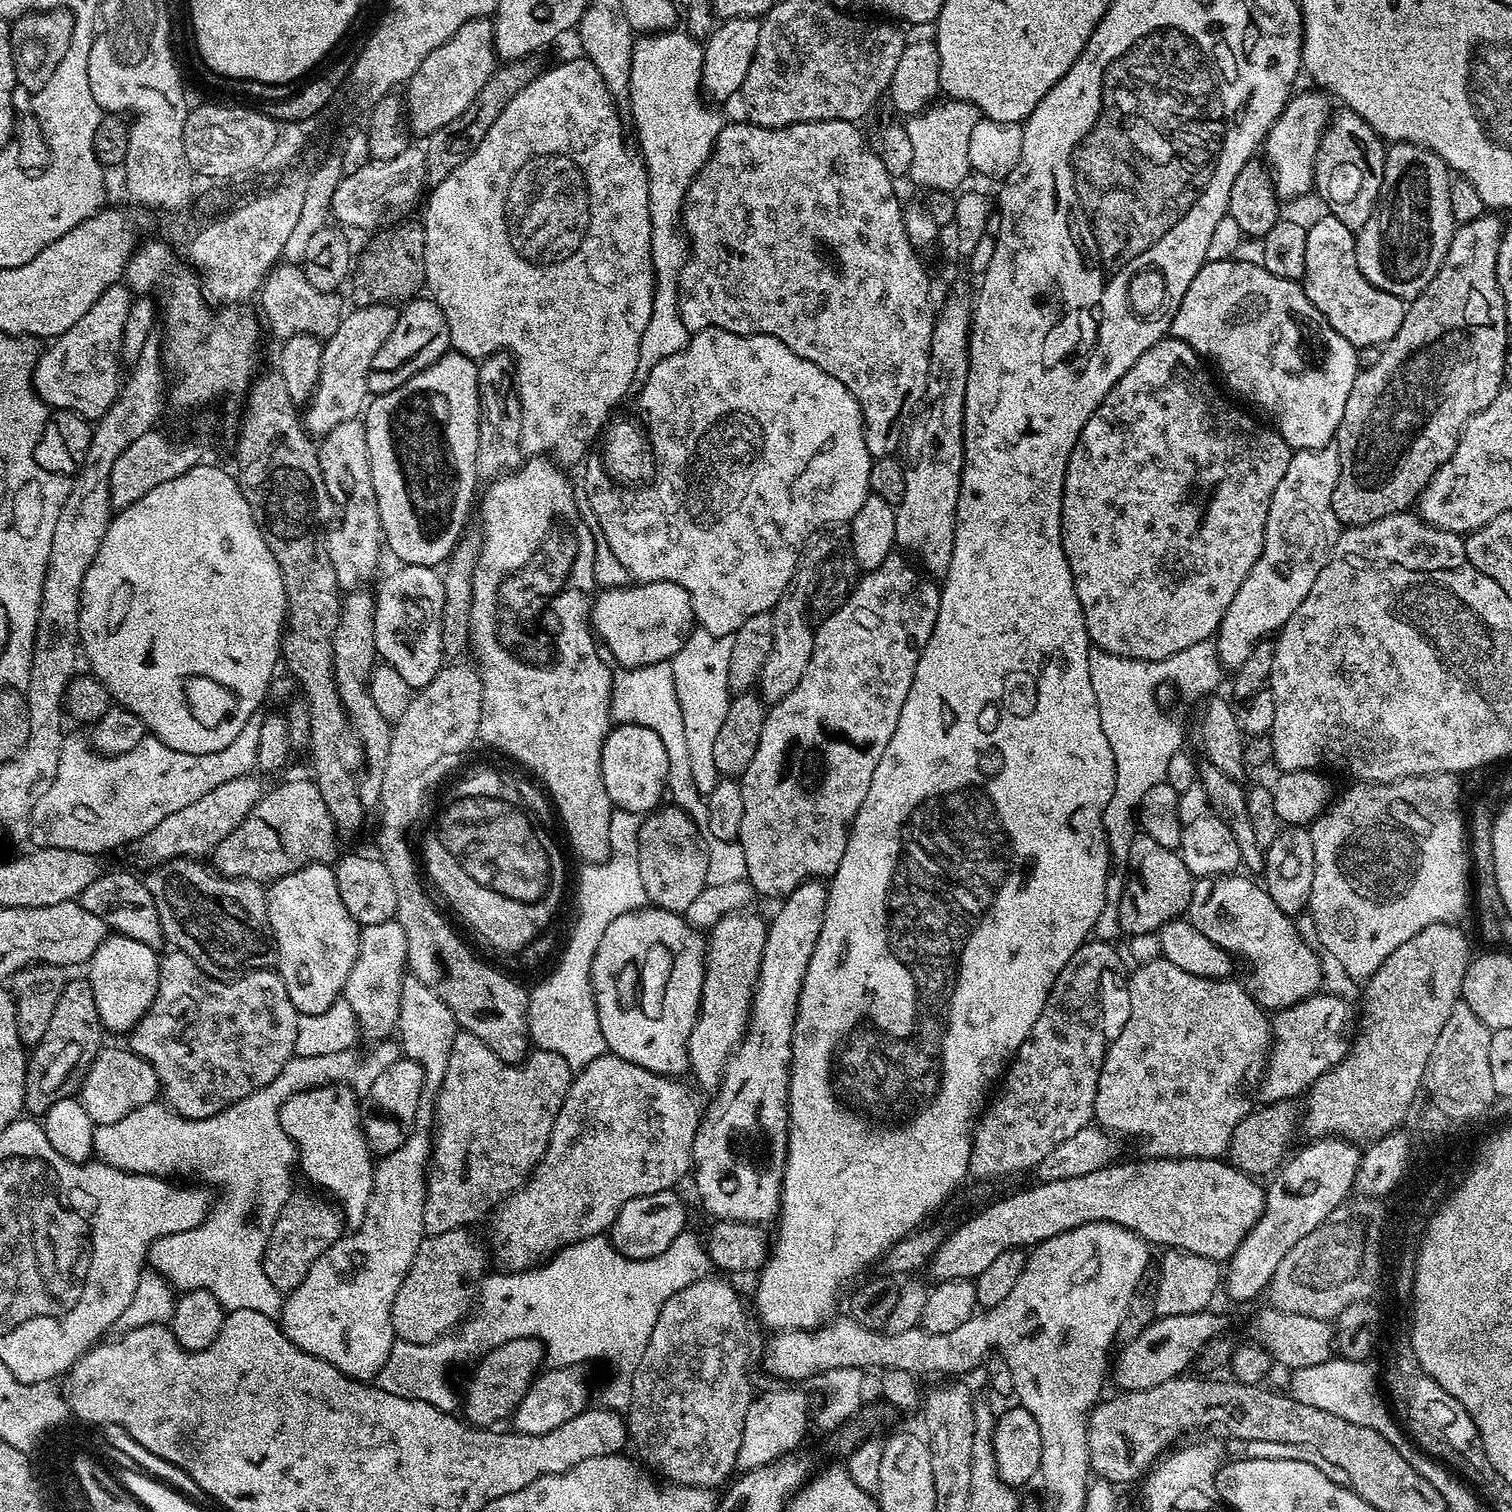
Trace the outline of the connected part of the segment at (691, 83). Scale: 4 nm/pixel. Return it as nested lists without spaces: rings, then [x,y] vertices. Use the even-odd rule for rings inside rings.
[[[671,30],[657,32],[655,34],[644,34],[635,41],[633,46],[633,58],[630,62],[630,86],[628,87],[628,95],[626,103],[632,107],[632,120],[636,123],[636,136],[640,139],[640,148],[644,151],[644,160],[642,156],[642,167],[648,172],[648,193],[650,194],[650,226],[652,233],[650,234],[650,242],[652,243],[652,265],[656,274],[656,289],[654,290],[654,302],[650,310],[650,322],[646,322],[646,330],[642,330],[642,342],[638,346],[638,366],[636,367],[635,383],[637,385],[644,384],[646,378],[650,374],[650,370],[654,370],[654,366],[658,366],[658,362],[662,362],[662,358],[666,358],[670,354],[678,354],[683,350],[690,339],[690,334],[686,330],[686,326],[682,326],[682,318],[678,310],[678,294],[676,293],[678,281],[680,279],[680,271],[684,265],[685,260],[688,259],[689,247],[688,238],[682,231],[682,213],[684,211],[684,199],[688,193],[690,182],[702,170],[702,166],[707,162],[708,156],[712,153],[712,147],[716,144],[716,139],[722,127],[722,119],[716,112],[711,112],[706,105],[700,101],[702,97],[702,85],[700,82],[700,71],[702,70],[702,58],[704,57],[704,50],[701,41],[697,37],[689,34],[687,31]]]

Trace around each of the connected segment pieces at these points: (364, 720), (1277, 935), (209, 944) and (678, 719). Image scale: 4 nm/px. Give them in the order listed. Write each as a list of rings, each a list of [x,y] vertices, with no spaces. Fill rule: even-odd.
[[[349,591],[340,601],[340,621],[332,639],[336,685],[340,690],[344,711],[348,713],[351,731],[356,731],[356,736],[364,747],[364,773],[359,773],[358,787],[365,809],[368,810],[375,809],[380,803],[382,774],[386,770],[386,758],[390,754],[392,737],[392,724],[386,718],[382,718],[382,713],[378,711],[378,706],[374,706],[374,698],[370,698],[368,689],[368,679],[372,677],[372,669],[378,663],[374,638],[375,613],[376,597],[371,591]]]
[[[1240,875],[1197,879],[1192,885],[1186,918],[1198,934],[1206,934],[1210,942],[1222,946],[1233,957],[1245,956],[1253,960],[1252,968],[1256,973],[1252,976],[1251,987],[1262,997],[1265,1009],[1288,1008],[1317,995],[1321,991],[1320,979],[1324,976],[1320,960],[1316,957],[1317,949],[1312,949],[1300,937],[1299,930],[1292,925],[1295,924],[1293,917],[1274,906],[1274,898],[1270,898],[1267,888],[1257,881],[1256,885],[1254,881],[1247,880],[1252,879],[1247,875]]]
[[[177,859],[166,861],[164,864],[159,864],[153,867],[146,876],[146,883],[150,894],[154,898],[154,906],[158,910],[158,916],[162,922],[162,928],[164,935],[169,941],[172,940],[179,951],[188,955],[191,960],[198,967],[201,968],[207,976],[214,977],[215,980],[238,980],[240,977],[245,976],[247,972],[259,972],[261,970],[268,970],[277,963],[278,957],[276,954],[276,936],[272,932],[270,926],[270,918],[268,917],[268,897],[266,895],[266,888],[261,881],[258,880],[246,880],[242,876],[223,876],[222,873],[217,872],[215,867],[202,864],[199,859]]]
[[[671,663],[651,664],[650,666],[642,666],[641,668],[630,668],[620,670],[615,673],[614,687],[612,689],[612,718],[616,724],[637,724],[638,726],[646,726],[646,730],[654,730],[654,734],[658,734],[658,738],[662,738],[662,746],[666,746],[666,758],[668,759],[668,773],[666,774],[666,792],[670,797],[671,803],[685,810],[691,809],[691,804],[698,800],[700,791],[698,786],[694,786],[694,774],[690,774],[690,753],[686,747],[686,725],[682,722],[682,706],[678,704],[678,690],[674,688],[674,674],[672,673]]]

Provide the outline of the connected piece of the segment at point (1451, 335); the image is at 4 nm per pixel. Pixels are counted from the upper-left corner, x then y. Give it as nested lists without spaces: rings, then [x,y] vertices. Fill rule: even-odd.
[[[1499,215],[1479,216],[1474,218],[1474,222],[1461,224],[1453,231],[1452,241],[1446,250],[1446,258],[1442,262],[1438,274],[1434,274],[1430,286],[1426,286],[1426,290],[1422,290],[1422,294],[1407,305],[1404,321],[1398,334],[1393,340],[1389,340],[1387,344],[1383,345],[1381,357],[1370,370],[1357,371],[1354,386],[1350,386],[1350,398],[1346,398],[1346,410],[1342,410],[1342,422],[1338,422],[1336,427],[1334,441],[1336,447],[1340,449],[1340,473],[1338,474],[1338,482],[1334,486],[1332,509],[1341,525],[1369,524],[1395,512],[1409,511],[1419,501],[1420,493],[1432,481],[1434,474],[1454,454],[1464,427],[1482,410],[1486,410],[1486,406],[1490,406],[1490,402],[1494,402],[1494,398],[1498,398],[1498,394],[1505,387],[1504,354],[1510,348],[1510,344],[1508,344],[1510,321],[1506,318],[1504,299],[1496,277],[1498,246],[1500,245],[1500,236],[1504,233],[1501,217],[1496,216]]]

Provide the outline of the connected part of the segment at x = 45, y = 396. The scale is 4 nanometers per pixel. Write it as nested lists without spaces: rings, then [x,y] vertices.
[[[123,283],[111,284],[70,330],[55,337],[49,343],[52,345],[41,351],[32,372],[32,384],[49,409],[74,410],[93,422],[108,413],[122,387],[122,330],[133,299],[133,293]]]

